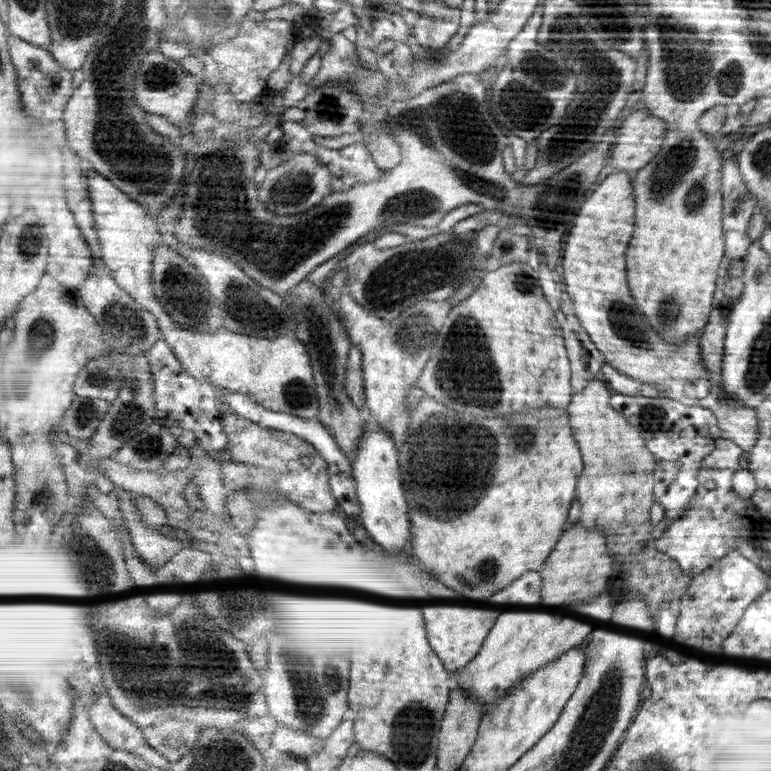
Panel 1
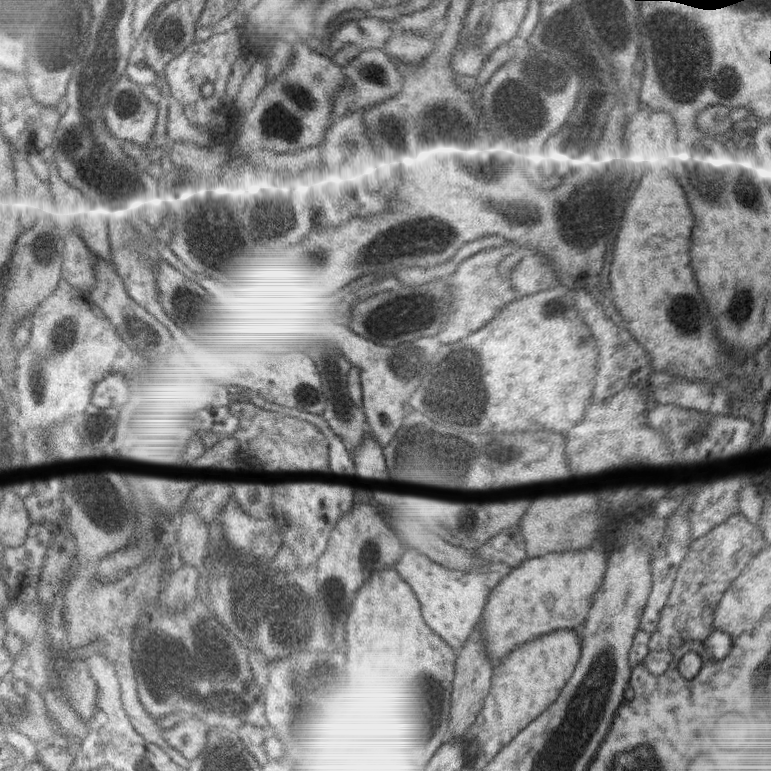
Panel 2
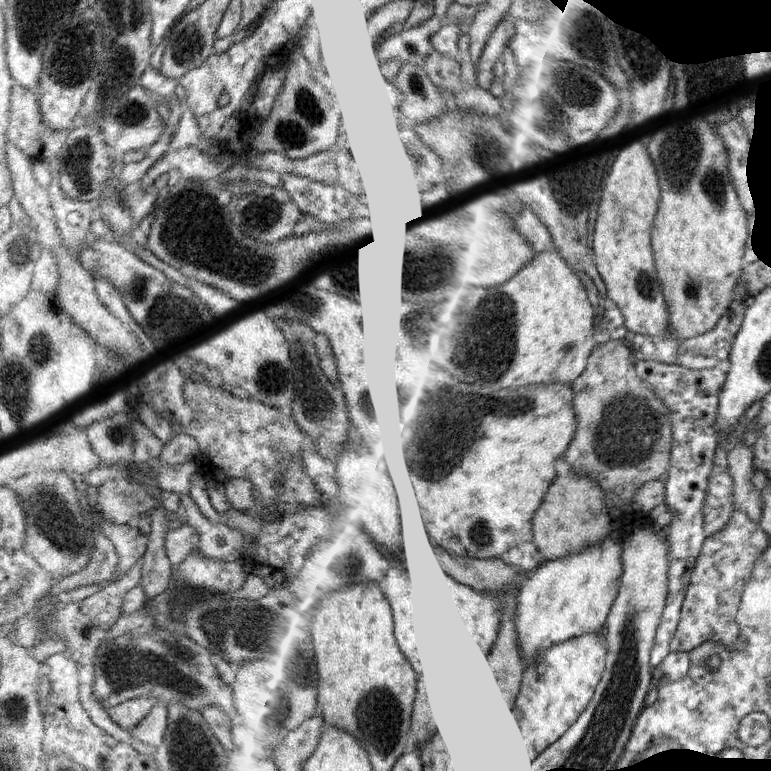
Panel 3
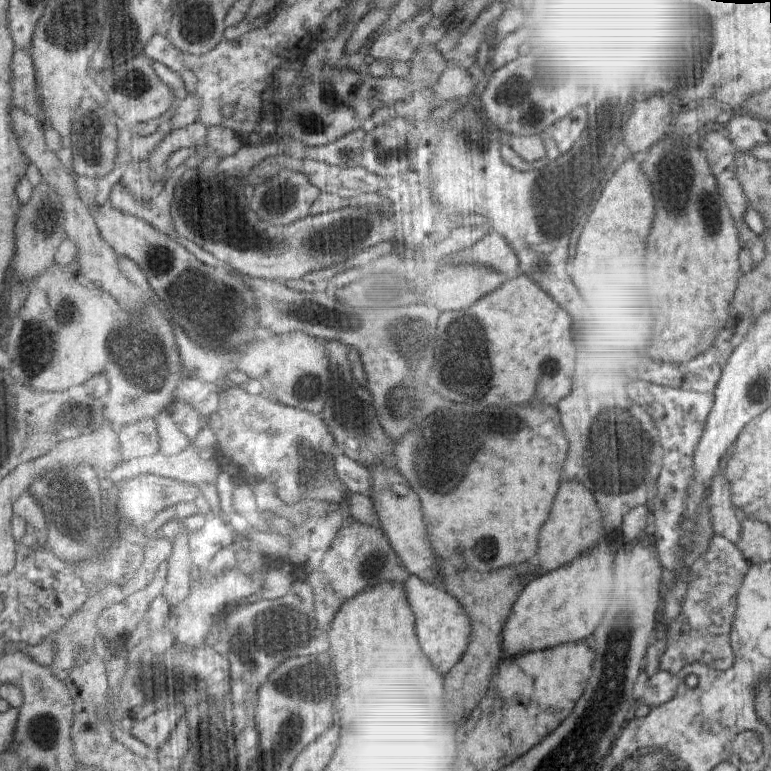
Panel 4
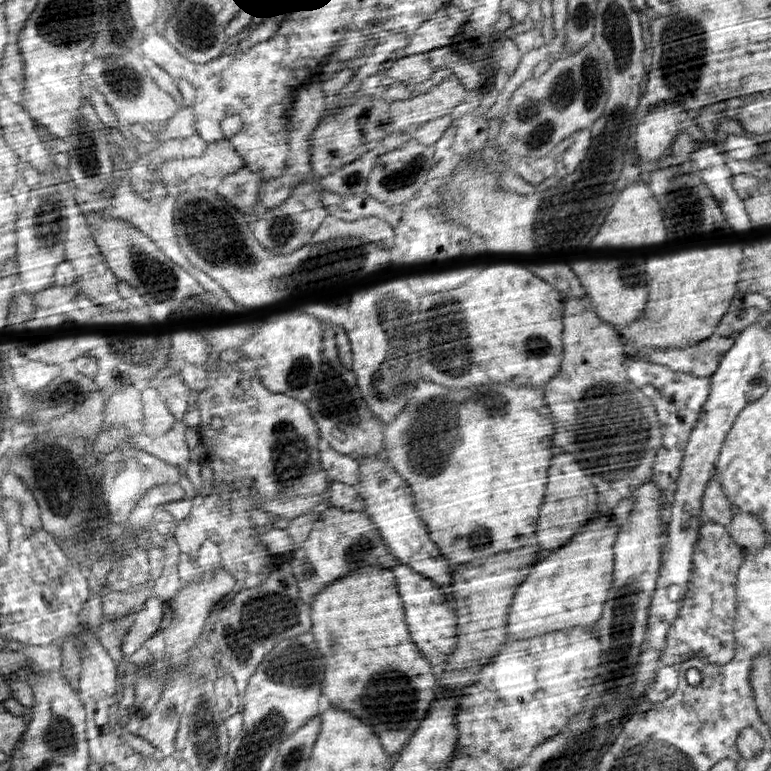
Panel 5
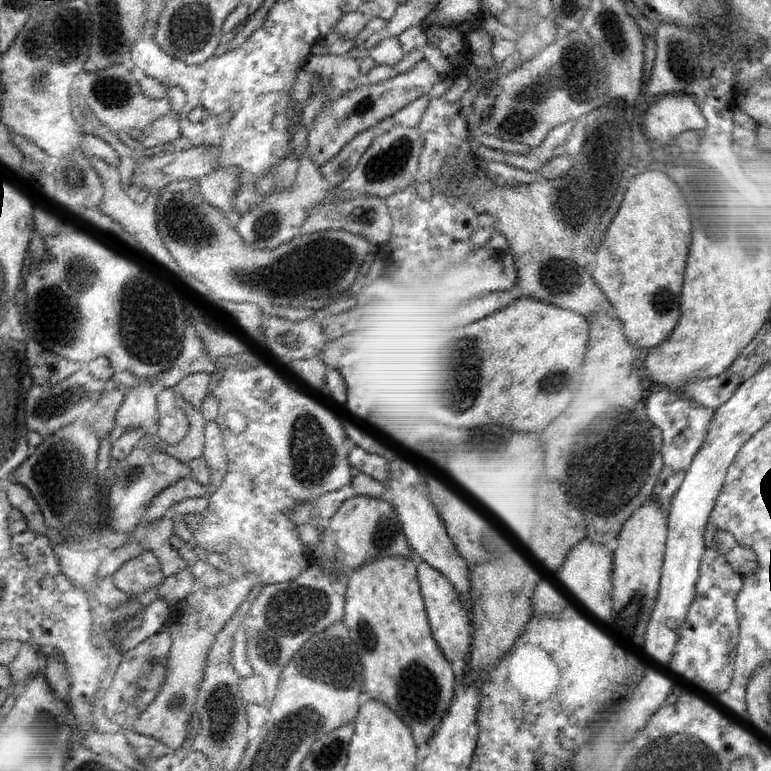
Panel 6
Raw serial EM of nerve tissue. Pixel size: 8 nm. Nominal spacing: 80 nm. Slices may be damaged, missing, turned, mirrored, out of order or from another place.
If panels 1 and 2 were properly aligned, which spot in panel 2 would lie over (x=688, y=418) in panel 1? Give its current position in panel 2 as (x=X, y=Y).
(x=728, y=440)

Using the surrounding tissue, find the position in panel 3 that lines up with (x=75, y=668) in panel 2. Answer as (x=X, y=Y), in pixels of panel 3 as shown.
(x=32, y=669)

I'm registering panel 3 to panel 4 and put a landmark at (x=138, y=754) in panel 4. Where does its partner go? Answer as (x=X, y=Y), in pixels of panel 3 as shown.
(x=113, y=737)

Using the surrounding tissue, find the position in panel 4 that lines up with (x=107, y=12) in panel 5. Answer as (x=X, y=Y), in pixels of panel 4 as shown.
(x=112, y=14)

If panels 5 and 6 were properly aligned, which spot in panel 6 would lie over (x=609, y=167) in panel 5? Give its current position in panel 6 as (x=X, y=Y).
(x=613, y=156)

